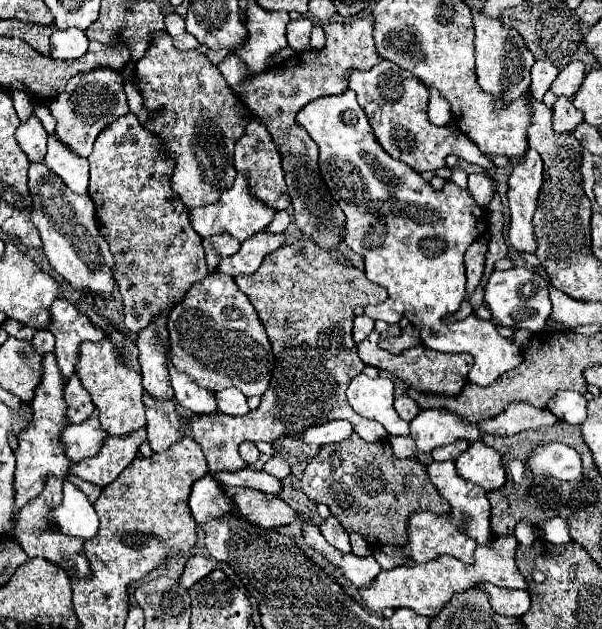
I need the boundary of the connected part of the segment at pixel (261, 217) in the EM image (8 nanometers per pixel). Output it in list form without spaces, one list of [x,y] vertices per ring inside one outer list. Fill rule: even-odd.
[[[237,176],[235,184],[227,192],[221,194],[217,204],[191,210],[191,226],[195,228],[195,232],[201,238],[213,236],[213,234],[219,234],[221,230],[225,230],[231,236],[235,236],[239,242],[243,242],[245,238],[251,238],[253,234],[261,232],[273,220],[273,214],[275,214],[275,210],[271,206],[265,206],[259,200],[253,200],[253,196],[245,190],[245,180],[241,176]]]

